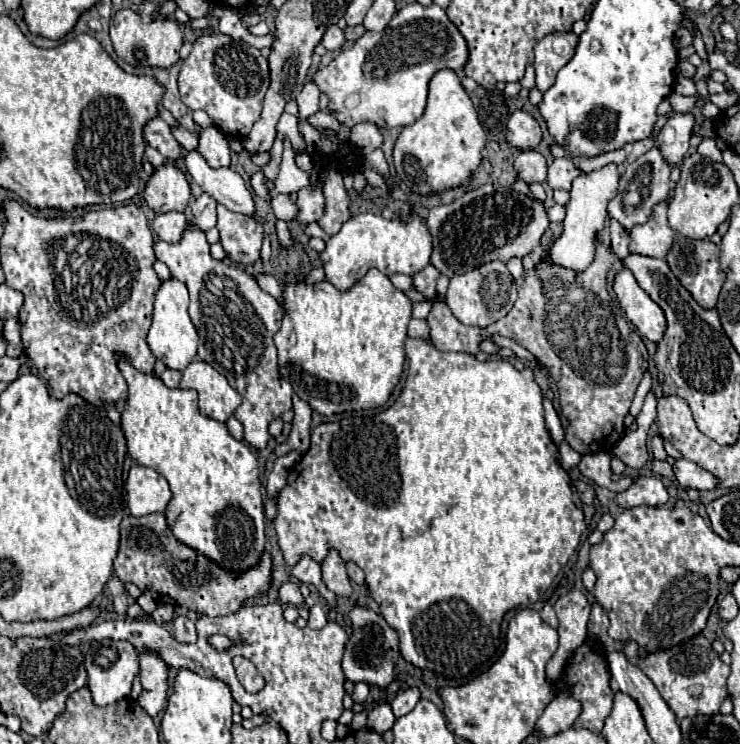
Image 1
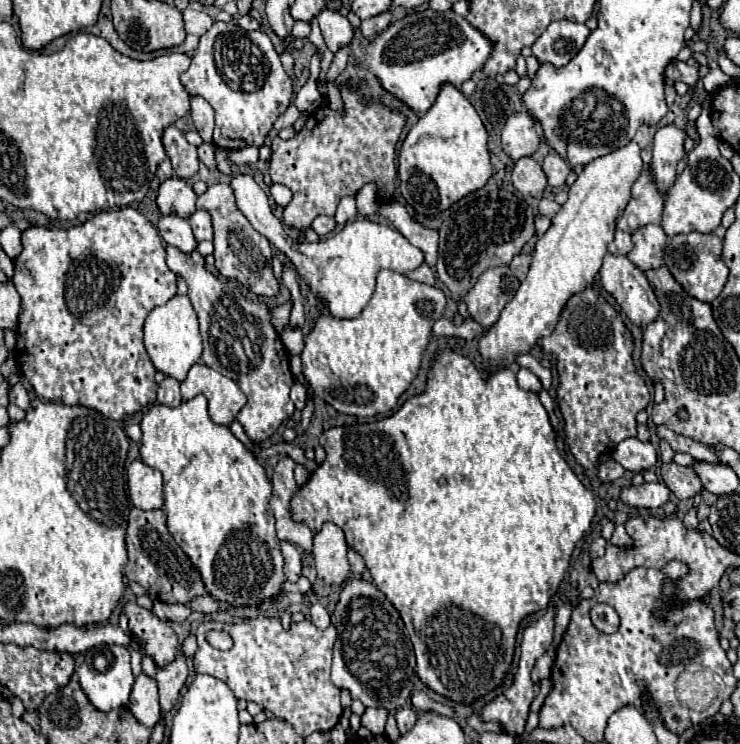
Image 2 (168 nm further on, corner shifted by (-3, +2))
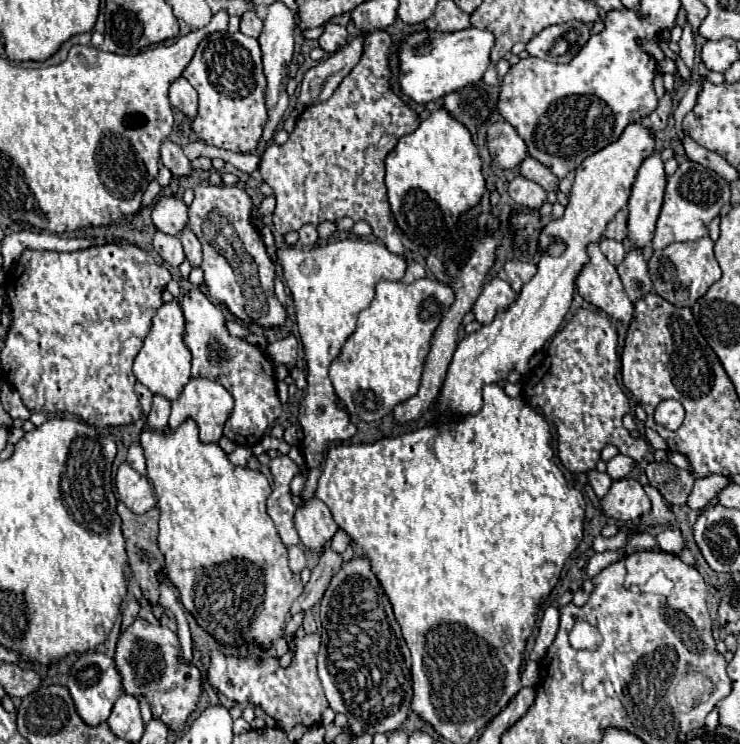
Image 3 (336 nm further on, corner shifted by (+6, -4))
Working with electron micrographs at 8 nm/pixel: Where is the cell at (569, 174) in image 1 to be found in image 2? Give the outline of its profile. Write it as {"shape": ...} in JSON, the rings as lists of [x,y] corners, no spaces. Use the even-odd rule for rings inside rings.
{"shape":[[[550,153],[550,155],[544,157],[542,169],[544,169],[546,177],[548,177],[548,185],[550,187],[564,185],[566,183],[566,177],[570,173],[570,167],[566,165],[566,161],[562,161],[562,157],[558,157],[556,153]]]}

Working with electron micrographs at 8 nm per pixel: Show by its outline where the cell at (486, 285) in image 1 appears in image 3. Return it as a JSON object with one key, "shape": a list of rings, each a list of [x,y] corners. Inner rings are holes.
{"shape":[[[493,277],[491,281],[485,283],[485,287],[479,293],[471,311],[481,325],[491,323],[493,317],[497,315],[497,311],[503,311],[513,303],[515,295],[517,293],[511,289],[511,285],[507,281],[503,281],[499,277]]]}

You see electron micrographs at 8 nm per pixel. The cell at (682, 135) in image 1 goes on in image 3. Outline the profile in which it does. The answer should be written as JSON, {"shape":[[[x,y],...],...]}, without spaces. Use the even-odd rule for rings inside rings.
{"shape":[[[653,153],[639,167],[629,197],[629,241],[635,247],[645,247],[653,239],[655,221],[663,205],[665,193],[665,171],[659,153]]]}

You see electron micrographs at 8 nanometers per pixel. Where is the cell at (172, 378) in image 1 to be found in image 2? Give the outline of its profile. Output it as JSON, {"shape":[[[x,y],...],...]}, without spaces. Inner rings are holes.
{"shape":[[[166,377],[160,387],[158,387],[158,399],[156,403],[160,405],[168,405],[168,407],[178,407],[182,401],[180,397],[180,383],[172,377]]]}

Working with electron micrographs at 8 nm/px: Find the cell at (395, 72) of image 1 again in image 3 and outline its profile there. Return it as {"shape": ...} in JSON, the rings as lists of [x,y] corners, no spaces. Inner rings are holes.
{"shape":[[[467,27],[453,33],[441,33],[435,29],[421,29],[407,35],[399,43],[399,71],[401,71],[401,91],[413,99],[417,105],[427,105],[443,99],[451,91],[475,83],[483,77],[489,67],[489,51],[495,45],[495,35],[491,31]]]}

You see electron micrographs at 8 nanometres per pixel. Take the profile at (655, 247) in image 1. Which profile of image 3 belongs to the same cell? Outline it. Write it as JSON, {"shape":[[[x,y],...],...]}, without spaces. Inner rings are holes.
{"shape":[[[631,247],[629,253],[625,255],[623,263],[617,265],[617,273],[621,275],[625,293],[631,297],[631,301],[637,301],[639,297],[643,297],[651,291],[651,277],[649,277],[643,249]]]}

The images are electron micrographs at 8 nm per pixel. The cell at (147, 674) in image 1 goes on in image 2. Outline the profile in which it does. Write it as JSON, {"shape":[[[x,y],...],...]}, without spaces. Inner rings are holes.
{"shape":[[[140,673],[132,685],[130,703],[128,709],[136,717],[138,723],[146,727],[154,727],[160,717],[160,705],[158,705],[158,687],[154,685],[154,679]]]}

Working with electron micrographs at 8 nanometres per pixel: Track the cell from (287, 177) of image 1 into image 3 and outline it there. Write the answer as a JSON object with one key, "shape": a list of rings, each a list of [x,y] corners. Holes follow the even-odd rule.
{"shape":[[[289,335],[289,337],[283,337],[271,345],[267,345],[265,353],[269,355],[269,359],[275,363],[275,365],[287,365],[289,369],[293,367],[293,361],[297,357],[297,339],[295,335]]]}

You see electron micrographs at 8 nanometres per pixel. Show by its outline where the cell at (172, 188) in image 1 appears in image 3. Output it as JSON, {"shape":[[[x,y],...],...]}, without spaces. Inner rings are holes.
{"shape":[[[163,195],[153,207],[153,223],[159,231],[179,235],[187,225],[187,205],[177,195]]]}

